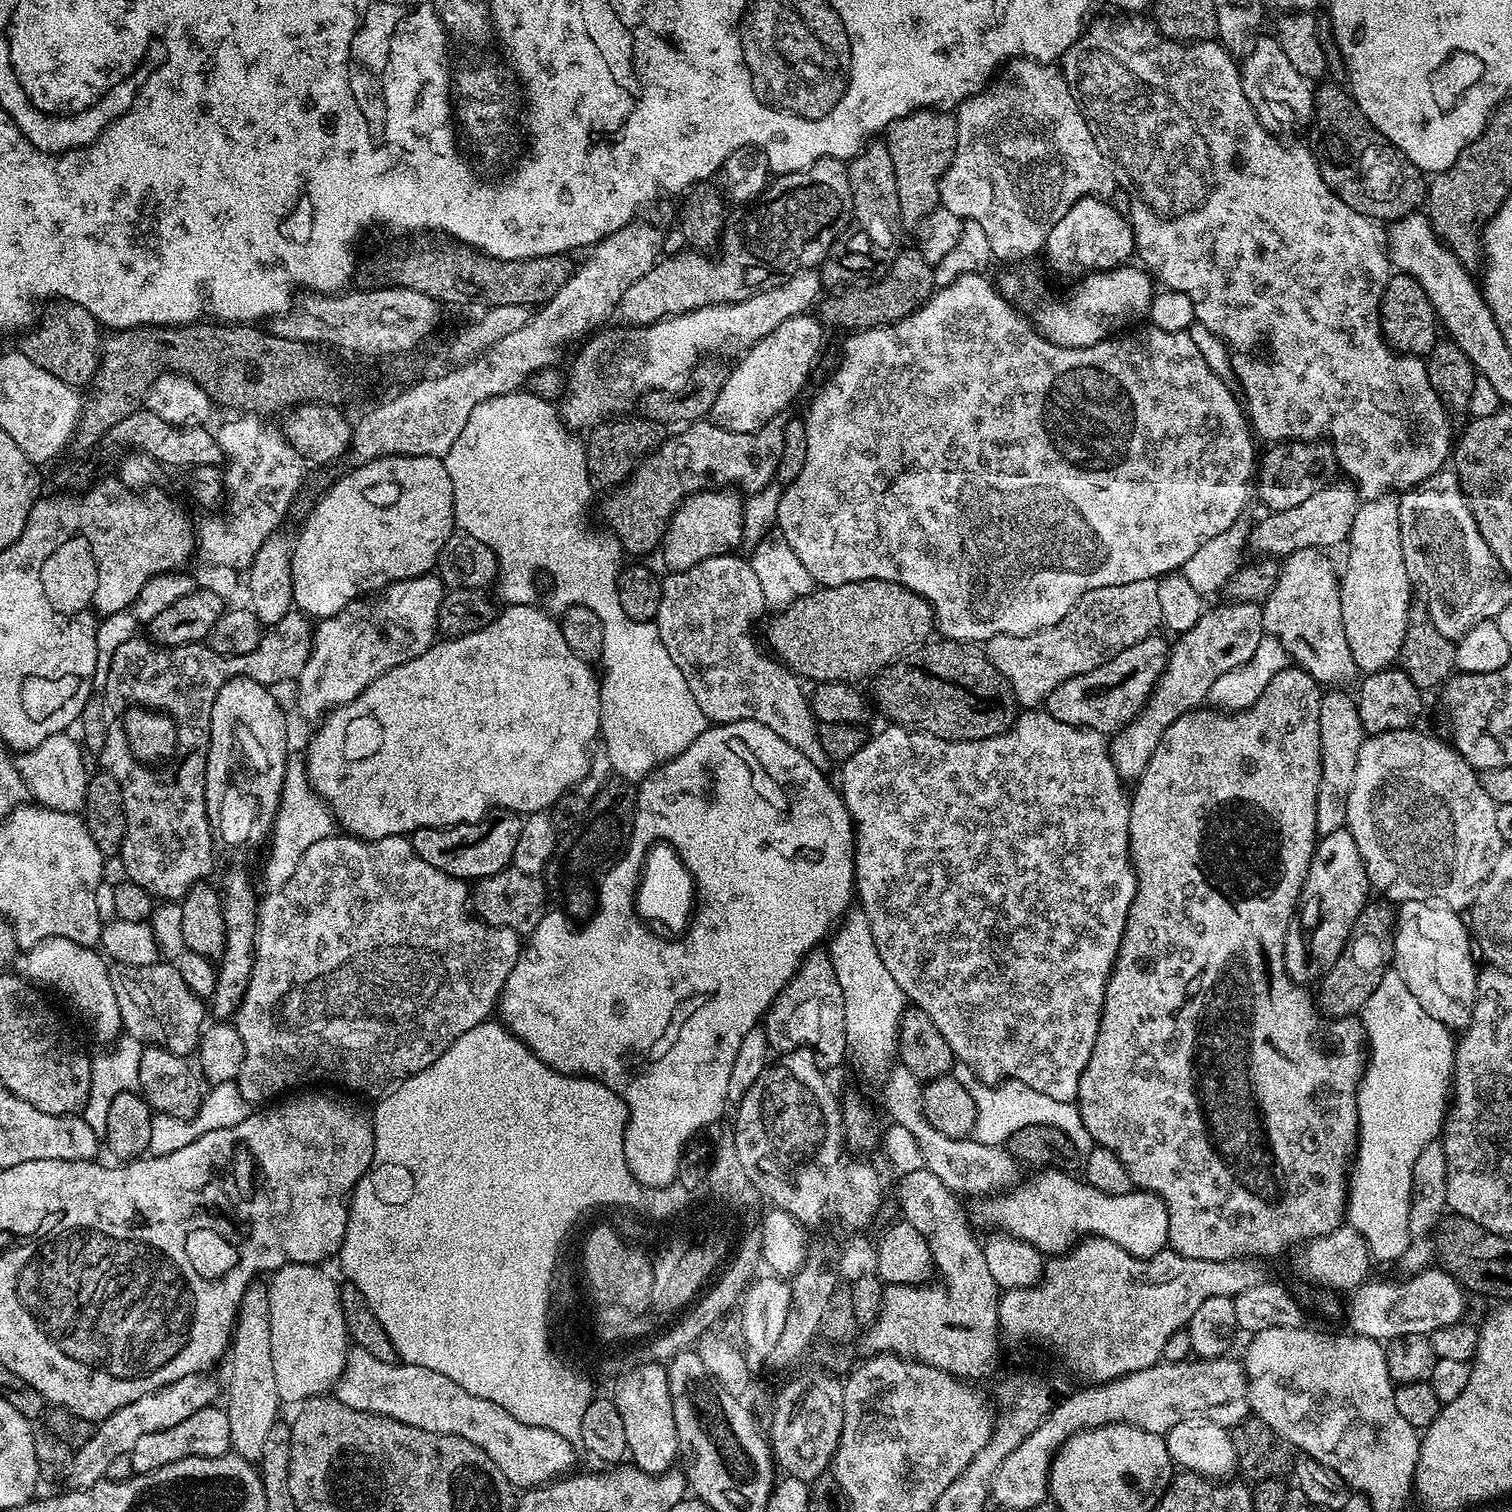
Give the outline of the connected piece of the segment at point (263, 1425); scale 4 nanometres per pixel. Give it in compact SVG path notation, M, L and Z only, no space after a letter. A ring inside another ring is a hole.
M253 1282L242 1292L227 1360L226 1411L230 1418L231 1451L244 1460L256 1462L262 1454L267 1431L278 1422L276 1411L282 1408L278 1382L274 1382L274 1358L270 1355L270 1302L267 1283Z

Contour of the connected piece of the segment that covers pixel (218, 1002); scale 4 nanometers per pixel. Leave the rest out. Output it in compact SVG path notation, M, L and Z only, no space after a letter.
M240 868L228 871L222 886L224 948L216 968L215 990L210 997L210 1012L211 1015L213 1012L215 1019L228 1020L235 1015L236 1008L240 1005L245 994L246 986L249 984L249 976L253 970L258 898L253 881L251 884L247 872Z

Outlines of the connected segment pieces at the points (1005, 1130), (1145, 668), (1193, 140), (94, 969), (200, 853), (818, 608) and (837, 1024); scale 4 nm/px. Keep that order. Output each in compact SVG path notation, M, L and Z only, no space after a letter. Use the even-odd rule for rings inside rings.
M957 1061L952 1069L953 1077L966 1088L975 1102L975 1126L973 1139L983 1145L1003 1145L1010 1135L1025 1126L1046 1125L1061 1130L1071 1140L1079 1153L1086 1154L1094 1146L1092 1135L1082 1121L1079 1105L1074 1102L1060 1102L1041 1094L1020 1080L1005 1080L999 1084L983 1081L968 1064Z
M1160 634L1142 638L1138 642L1134 642L1134 646L1126 646L1126 650L1122 650L1122 654L1114 654L1114 658L1110 658L1110 662L1102 662L1102 666L1094 666L1094 670L1086 670L1086 674L1078 674L1074 678L1062 682L1062 686L1058 686L1049 694L1046 710L1051 716L1058 718L1058 722L1066 722L1075 728L1089 728L1101 734L1115 734L1126 727L1144 709L1144 703L1150 698L1158 678L1168 664L1169 651L1169 641L1164 641Z
M1144 18L1120 19L1124 20L1093 19L1072 43L1070 50L1064 52L1062 71L1086 126L1090 126L1090 134L1094 134L1098 150L1114 169L1122 192L1124 188L1125 194L1132 199L1126 207L1126 215L1136 235L1135 255L1138 260L1140 256L1139 263L1159 283L1161 280L1165 289L1186 294L1194 306L1195 323L1207 328L1228 349L1231 375L1244 391L1242 404L1246 409L1246 420L1257 437L1260 435L1267 442L1320 442L1326 438L1336 451L1339 471L1355 483L1361 501L1387 496L1393 491L1391 488L1408 490L1423 484L1428 477L1445 467L1444 459L1447 456L1449 459L1454 444L1454 432L1452 436L1448 429L1450 417L1434 386L1430 386L1427 363L1419 355L1397 354L1381 332L1378 319L1380 299L1390 277L1390 261L1381 229L1379 232L1373 221L1346 206L1346 202L1342 202L1342 198L1335 196L1330 186L1326 186L1311 147L1288 149L1280 141L1283 139L1279 135L1268 132L1262 122L1258 122L1256 112L1242 90L1240 67L1232 52L1222 43L1216 40L1172 40L1169 36L1162 36L1155 23L1148 21L1147 24L1140 20ZM1168 244L1288 244L1288 248L1204 248L1204 256L1200 256L1200 252L1192 252L1192 256L1168 256ZM1328 292L1332 292L1332 380L1316 376L1316 368L1324 368L1324 356L1320 356L1320 364L1316 364L1316 352L1324 352L1324 332L1328 332L1328 324L1324 324L1324 320L1328 320Z
M46 938L23 954L17 955L14 968L33 985L45 984L58 995L69 996L73 1006L80 1011L81 1018L96 1031L98 1039L112 1042L121 1035L120 1011L118 998L114 998L112 974L105 957L95 947L79 944L70 938Z
M299 610L287 612L281 620L277 620L261 635L256 649L250 651L250 654L240 654L238 656L225 656L222 652L215 652L213 648L208 647L207 643L183 644L177 648L164 648L160 644L154 644L143 635L137 634L130 637L118 650L112 652L112 657L108 663L104 676L104 712L108 715L108 725L103 729L106 734L105 746L98 754L98 760L101 760L103 771L108 772L118 782L121 788L122 802L124 803L125 814L125 836L121 842L118 853L118 860L124 863L123 875L127 879L134 881L142 890L146 890L153 896L164 902L179 901L192 885L208 878L212 872L212 840L214 844L214 833L208 824L208 815L206 814L206 762L208 761L208 731L210 730L210 714L214 706L214 698L218 698L218 690L235 676L245 676L251 680L257 680L259 684L271 685L282 680L295 681L299 677L302 666L312 653L312 638L314 635L314 624L309 617L305 616Z
M855 580L849 584L820 586L775 614L777 616L768 624L771 655L795 672L797 677L811 682L860 682L856 680L863 676L871 678L905 654L921 647L936 628L936 613L928 600L914 590L889 580Z
M817 946L800 961L800 969L790 978L790 982L776 995L774 1002L762 1017L762 1027L768 1047L773 1053L792 1052L795 1048L809 1048L817 1061L825 1069L832 1068L844 1060L844 1051L849 1051L850 1041L846 1034L846 1002L842 998L842 986L838 986L838 978L834 974L834 962L823 947Z

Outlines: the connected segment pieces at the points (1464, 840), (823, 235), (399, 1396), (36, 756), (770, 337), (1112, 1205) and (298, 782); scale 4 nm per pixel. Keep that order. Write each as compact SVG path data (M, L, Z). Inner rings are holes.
M1418 728L1377 732L1365 739L1358 750L1358 766L1354 766L1346 827L1358 842L1369 885L1384 895L1381 897L1392 902L1436 901L1457 910L1467 909L1475 900L1476 889L1506 846L1498 830L1498 805L1482 788L1477 773L1451 743L1443 744Z
M824 156L818 162L814 162L809 168L803 168L797 172L786 172L777 175L771 181L770 190L765 190L751 201L747 206L736 206L727 213L724 229L720 235L718 253L720 256L705 254L703 251L685 250L680 252L677 256L672 256L669 260L661 259L652 269L649 270L645 276L638 278L638 282L634 282L626 290L626 294L622 294L620 305L617 306L615 315L620 316L619 323L624 326L647 326L650 324L657 324L659 320L666 320L669 316L681 316L687 312L693 312L699 308L706 306L714 306L715 304L737 304L739 300L750 298L759 292L770 290L774 286L778 286L782 282L786 282L786 278L790 278L794 274L798 274L807 268L816 268L823 264L826 254L830 250L830 246L837 243L840 235L844 233L848 223L852 221L852 191L850 190L850 178L848 177L848 166L843 160L835 160L829 156Z
M353 1347L349 1351L346 1366L335 1382L334 1395L354 1410L389 1416L406 1422L406 1426L418 1426L418 1430L441 1432L474 1442L520 1490L538 1488L563 1477L576 1460L573 1441L562 1438L562 1434L518 1422L518 1418L502 1410L502 1406L462 1390L462 1386L446 1378L446 1374L426 1370L426 1366L382 1362L361 1348Z
M68 734L46 738L37 748L23 753L18 760L18 769L31 799L37 805L59 812L79 813L84 806L84 795L90 777L89 770L84 769L83 755L85 753L81 745L76 740L72 741Z
M815 315L795 316L778 330L766 334L743 353L740 365L724 378L724 385L712 406L711 419L731 432L753 432L770 418L781 415L784 407L799 394L820 356L826 328Z
M1041 1168L1033 1171L1033 1176L1011 1185L999 1194L989 1194L979 1201L976 1209L970 1212L970 1220L977 1229L999 1229L1001 1233L1013 1236L1015 1240L1024 1240L1043 1254L1063 1254L1081 1238L1101 1236L1126 1250L1132 1256L1153 1256L1165 1251L1168 1242L1168 1211L1164 1199L1152 1192L1133 1190L1126 1194L1102 1194L1079 1175L1071 1176L1071 1171L1058 1168Z
M289 751L286 762L286 774L282 782L282 794L280 805L276 807L276 815L270 825L270 841L272 849L268 852L268 861L264 864L264 873L258 880L258 888L261 893L276 892L290 880L290 874L298 866L302 854L314 846L322 838L333 835L334 817L327 807L318 799L312 784L308 781L308 765L305 757Z

